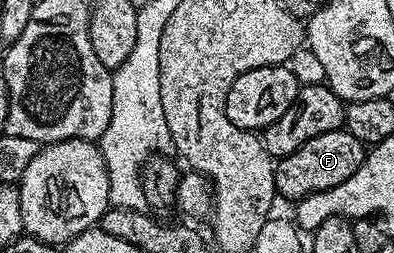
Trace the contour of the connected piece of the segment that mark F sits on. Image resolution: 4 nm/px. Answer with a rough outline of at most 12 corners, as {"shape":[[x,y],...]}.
{"shape":[[323,133],[276,160],[278,196],[343,185],[366,144]]}

